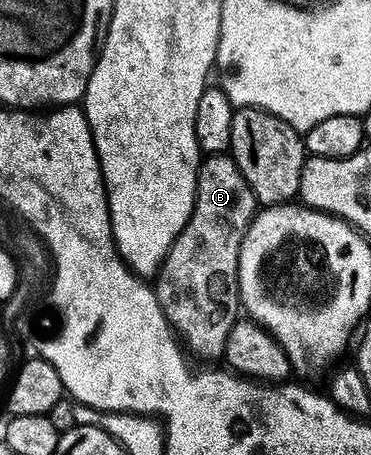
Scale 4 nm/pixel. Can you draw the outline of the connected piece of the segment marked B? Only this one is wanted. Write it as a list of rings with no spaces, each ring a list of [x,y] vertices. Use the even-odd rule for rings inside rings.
[[[231,153],[210,154],[201,161],[192,215],[171,239],[168,253],[158,266],[160,275],[154,281],[160,311],[193,359],[219,359],[226,348],[230,328],[234,328],[241,313],[236,265],[244,234],[257,209],[256,196]]]

